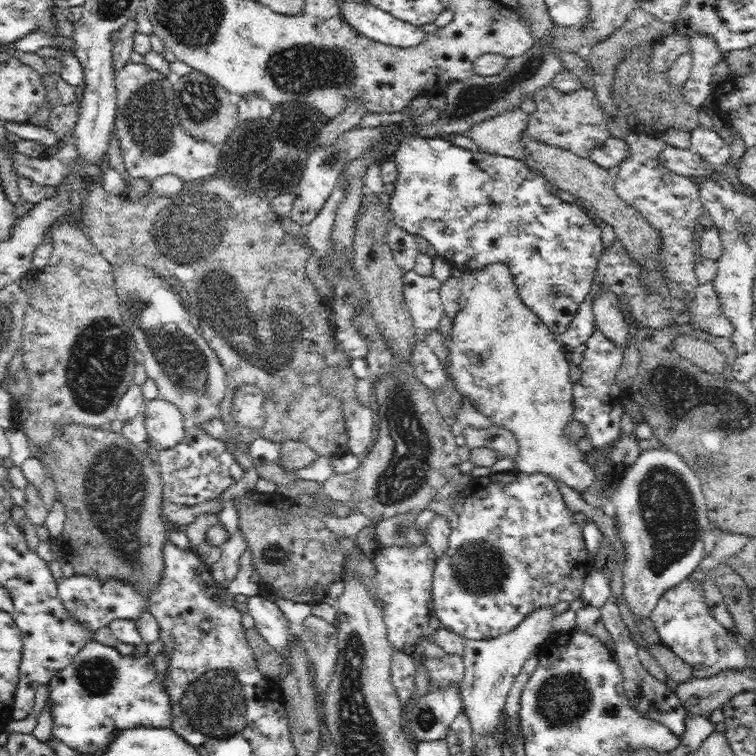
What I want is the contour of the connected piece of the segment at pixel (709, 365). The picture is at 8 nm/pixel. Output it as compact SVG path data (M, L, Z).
M695 334L678 335L673 349L684 358L696 363L704 372L718 374L727 362L724 353L718 351L712 342L696 338Z

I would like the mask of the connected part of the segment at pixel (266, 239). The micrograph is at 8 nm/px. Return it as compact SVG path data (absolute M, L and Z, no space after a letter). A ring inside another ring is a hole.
M212 176L210 180L197 179L194 182L185 182L183 190L176 192L170 196L157 196L154 192L145 192L144 196L136 202L129 202L124 195L116 196L114 194L109 194L104 191L102 187L102 182L100 179L91 179L89 183L84 188L83 194L83 208L81 214L78 216L76 225L80 228L84 234L88 235L90 243L94 245L105 256L109 261L109 264L120 265L126 263L126 261L136 261L144 267L148 267L154 276L162 278L176 278L180 282L184 282L182 286L188 290L188 300L194 300L192 306L194 306L194 312L198 314L200 318L200 326L202 326L202 336L210 348L214 350L224 373L226 373L226 392L224 394L223 400L220 402L220 420L224 423L226 427L226 435L224 442L226 444L226 450L230 451L240 465L244 472L248 471L248 468L252 465L251 458L247 454L248 444L253 441L254 438L262 436L268 440L280 443L282 440L298 440L304 441L308 446L312 447L319 456L334 458L339 455L348 453L348 435L346 434L346 429L344 428L344 412L342 409L342 403L338 397L326 394L322 383L320 383L320 374L324 368L328 366L334 366L334 364L345 364L345 366L351 366L351 358L336 347L334 343L334 329L332 329L332 317L330 317L330 306L328 302L324 301L316 287L307 278L306 275L306 263L308 258L310 258L311 251L304 244L302 238L296 238L284 231L282 228L281 218L278 217L271 208L271 199L267 196L260 196L256 192L248 192L240 190L240 188L234 188L228 180L224 178L216 178ZM240 384L257 384L257 387L261 389L265 396L265 406L266 406L266 420L264 420L263 427L260 430L250 430L248 427L242 427L238 425L236 421L233 420L231 416L231 406L232 398L234 398L234 392L240 388Z

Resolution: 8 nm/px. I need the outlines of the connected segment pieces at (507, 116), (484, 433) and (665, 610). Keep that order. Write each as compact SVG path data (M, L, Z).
M521 106L506 109L499 115L474 125L467 135L481 152L524 161L527 152L523 148L521 137L527 131L529 115Z
M491 425L488 428L476 429L466 427L462 435L465 445L471 448L491 448L498 454L509 457L513 461L518 458L519 444L514 433L502 426Z
M688 577L661 596L651 614L651 620L661 637L660 644L690 664L693 677L698 679L711 678L733 668L743 670L750 665L747 650L737 642L736 632L724 628L714 619L704 599L702 584L702 581Z

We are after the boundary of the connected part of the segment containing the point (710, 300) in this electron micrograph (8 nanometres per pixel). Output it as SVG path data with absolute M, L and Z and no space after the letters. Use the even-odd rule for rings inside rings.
M713 282L699 284L694 290L694 299L689 304L689 312L694 324L714 336L732 338L734 325L720 308L720 299Z

